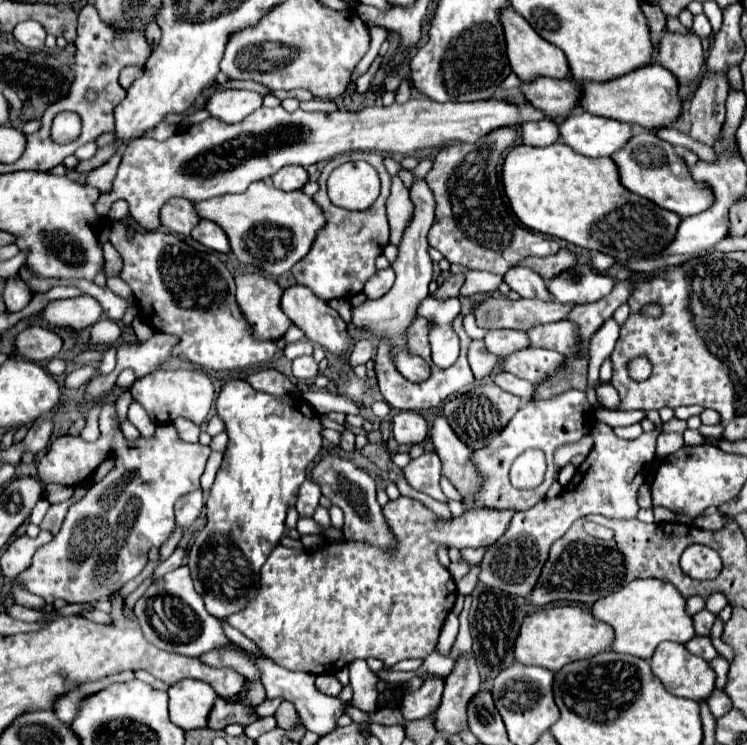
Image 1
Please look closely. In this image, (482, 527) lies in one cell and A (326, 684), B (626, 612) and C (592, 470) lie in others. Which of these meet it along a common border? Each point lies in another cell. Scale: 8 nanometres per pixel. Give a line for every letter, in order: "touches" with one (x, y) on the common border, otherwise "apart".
A: touches (325, 675)
B: apart
C: touches (503, 532)

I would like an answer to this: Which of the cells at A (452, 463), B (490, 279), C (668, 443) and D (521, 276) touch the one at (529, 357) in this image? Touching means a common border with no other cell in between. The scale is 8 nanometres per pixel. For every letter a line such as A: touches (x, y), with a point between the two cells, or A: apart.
A: apart
B: apart
C: apart
D: apart

